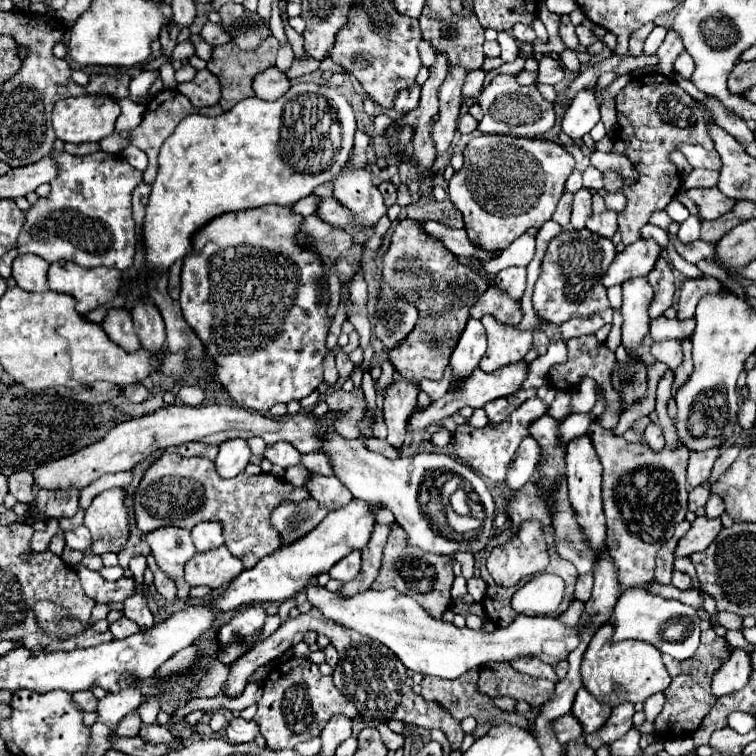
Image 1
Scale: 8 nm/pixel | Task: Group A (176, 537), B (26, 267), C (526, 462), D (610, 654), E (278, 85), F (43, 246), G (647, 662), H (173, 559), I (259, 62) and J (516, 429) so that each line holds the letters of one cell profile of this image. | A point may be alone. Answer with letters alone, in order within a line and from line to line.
A H
B
C
D G
E
F
I
J

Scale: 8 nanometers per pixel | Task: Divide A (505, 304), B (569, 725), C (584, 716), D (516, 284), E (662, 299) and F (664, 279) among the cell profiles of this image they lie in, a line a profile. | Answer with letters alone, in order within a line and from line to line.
A
B
C
D
E F

